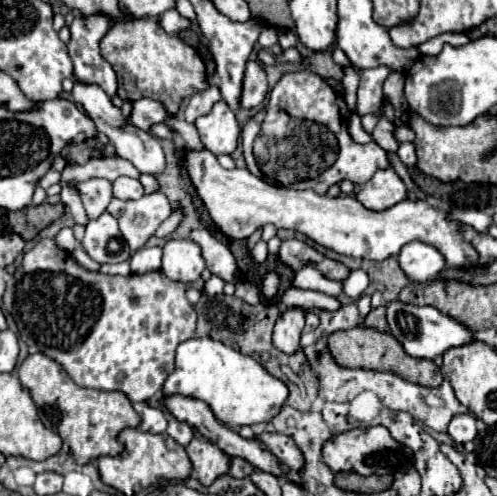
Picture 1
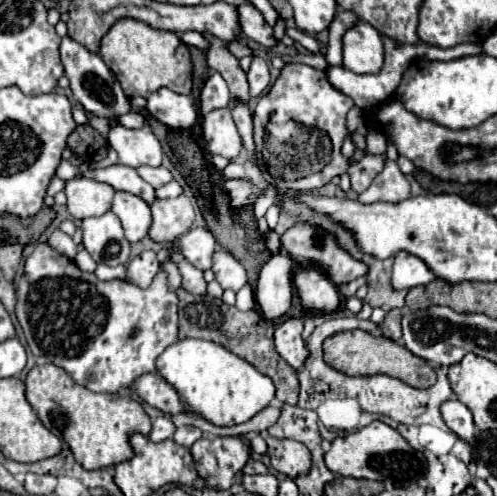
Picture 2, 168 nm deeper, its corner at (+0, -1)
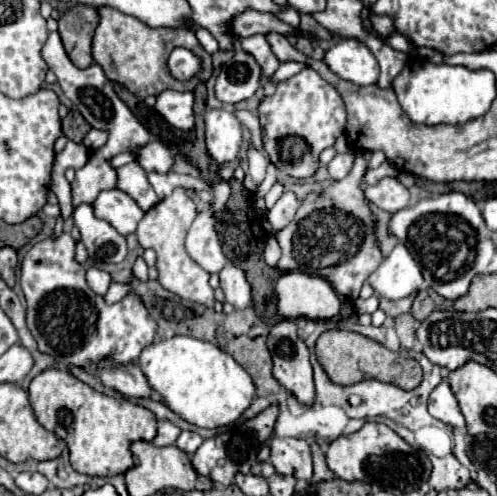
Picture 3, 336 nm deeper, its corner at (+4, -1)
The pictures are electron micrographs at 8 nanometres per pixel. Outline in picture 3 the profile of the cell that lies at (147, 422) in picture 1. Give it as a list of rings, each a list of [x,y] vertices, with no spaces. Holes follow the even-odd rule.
[[[159,420],[159,430],[157,430],[157,436],[155,436],[153,444],[159,446],[159,448],[161,446],[171,446],[179,438],[179,434],[181,434],[181,428],[177,428],[175,424],[171,424],[167,420]]]

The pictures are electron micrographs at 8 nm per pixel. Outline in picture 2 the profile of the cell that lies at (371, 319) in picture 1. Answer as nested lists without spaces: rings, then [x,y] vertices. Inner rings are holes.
[[[393,308],[385,314],[385,318],[379,326],[379,330],[385,338],[391,338],[395,342],[401,340],[401,314],[403,314],[403,310],[399,310],[399,308]]]

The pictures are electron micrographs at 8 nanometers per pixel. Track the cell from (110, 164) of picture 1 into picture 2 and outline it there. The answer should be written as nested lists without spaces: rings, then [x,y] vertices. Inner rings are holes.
[[[139,166],[139,168],[137,168],[137,174],[139,174],[145,182],[149,182],[153,188],[159,188],[159,186],[163,186],[163,184],[167,184],[167,182],[171,180],[169,170],[165,170],[163,166],[159,166],[159,168]]]

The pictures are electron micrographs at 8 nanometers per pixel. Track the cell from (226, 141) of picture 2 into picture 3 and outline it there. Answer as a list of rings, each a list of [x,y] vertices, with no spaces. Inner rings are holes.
[[[219,108],[205,112],[205,142],[209,156],[223,164],[239,156],[243,144],[243,128],[233,112]]]

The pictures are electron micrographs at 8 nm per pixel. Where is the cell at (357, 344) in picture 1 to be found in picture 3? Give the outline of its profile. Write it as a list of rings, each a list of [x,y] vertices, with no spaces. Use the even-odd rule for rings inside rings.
[[[345,330],[323,332],[317,340],[315,354],[317,354],[321,368],[327,372],[329,380],[335,384],[341,384],[341,386],[351,386],[351,384],[357,384],[361,380],[375,378],[381,382],[395,384],[403,390],[413,390],[421,384],[421,378],[423,378],[423,370],[417,364],[417,360],[407,358],[399,352],[391,352],[385,346],[381,346],[379,342],[375,342],[367,336],[355,334],[355,332],[345,332]]]

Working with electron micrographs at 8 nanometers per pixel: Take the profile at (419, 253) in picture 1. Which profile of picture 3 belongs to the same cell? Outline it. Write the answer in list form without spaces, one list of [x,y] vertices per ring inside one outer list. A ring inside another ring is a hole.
[[[397,244],[381,266],[369,276],[369,284],[377,296],[401,300],[421,288],[423,276],[405,244]]]

